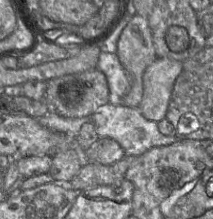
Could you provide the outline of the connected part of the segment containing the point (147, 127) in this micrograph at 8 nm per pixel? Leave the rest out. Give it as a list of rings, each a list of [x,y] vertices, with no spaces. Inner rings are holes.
[[[102,105],[91,115],[91,122],[99,137],[114,139],[129,156],[140,156],[153,147],[178,140],[190,140],[162,134],[157,122],[145,118],[138,108],[125,105]]]

